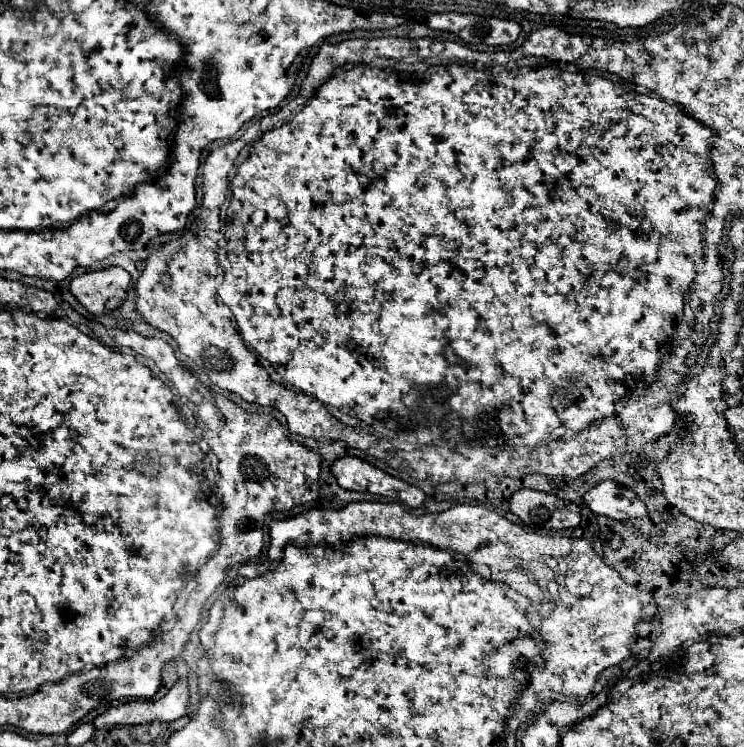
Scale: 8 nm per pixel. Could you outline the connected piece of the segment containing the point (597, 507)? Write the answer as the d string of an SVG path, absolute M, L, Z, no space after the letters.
M613 480L599 482L589 492L585 492L583 500L593 514L603 514L615 520L633 520L647 516L647 508L635 496L635 492Z

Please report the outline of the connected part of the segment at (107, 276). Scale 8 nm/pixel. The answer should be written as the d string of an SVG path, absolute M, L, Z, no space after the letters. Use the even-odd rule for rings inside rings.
M111 266L105 270L85 272L73 278L69 284L69 290L91 314L99 316L99 314L105 314L107 310L105 304L109 298L125 300L129 282L131 282L131 276L123 268Z

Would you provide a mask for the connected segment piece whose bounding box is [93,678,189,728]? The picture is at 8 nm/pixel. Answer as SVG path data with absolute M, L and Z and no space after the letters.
M179 678L177 684L161 700L133 700L117 708L107 708L93 720L93 724L95 728L103 728L121 724L173 722L187 714L187 702L189 702L187 682L185 678Z

